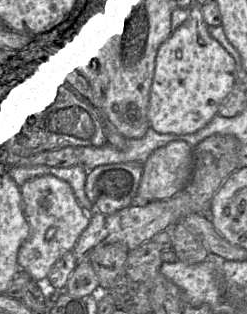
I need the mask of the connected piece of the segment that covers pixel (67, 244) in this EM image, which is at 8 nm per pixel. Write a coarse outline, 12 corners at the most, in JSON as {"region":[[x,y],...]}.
{"region":[[52,175],[20,186],[17,263],[41,283],[90,224]]}

